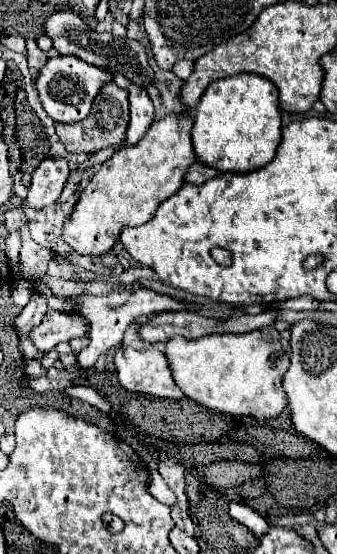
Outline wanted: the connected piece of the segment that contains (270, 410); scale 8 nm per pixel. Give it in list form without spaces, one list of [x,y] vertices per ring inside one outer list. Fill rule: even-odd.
[[[260,330],[248,334],[212,334],[196,340],[172,338],[166,342],[166,358],[170,362],[174,380],[180,384],[188,398],[202,398],[206,408],[214,408],[222,414],[232,416],[252,416],[252,418],[276,418],[288,406],[286,392],[282,388],[282,378],[290,366],[290,358],[284,352],[280,340],[264,336]]]

